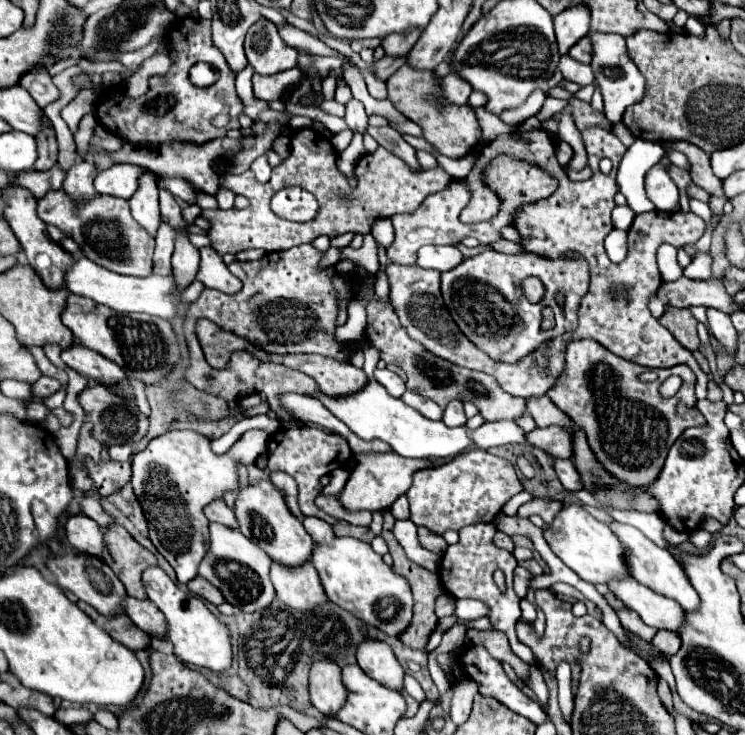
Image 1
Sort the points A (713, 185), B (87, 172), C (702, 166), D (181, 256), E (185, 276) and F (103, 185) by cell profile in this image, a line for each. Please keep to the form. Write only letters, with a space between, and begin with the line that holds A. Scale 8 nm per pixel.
A C
B
D E
F

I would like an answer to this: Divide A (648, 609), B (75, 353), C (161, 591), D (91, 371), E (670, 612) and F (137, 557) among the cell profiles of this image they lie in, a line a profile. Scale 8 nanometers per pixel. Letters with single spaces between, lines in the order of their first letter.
A E
B D
C
F

